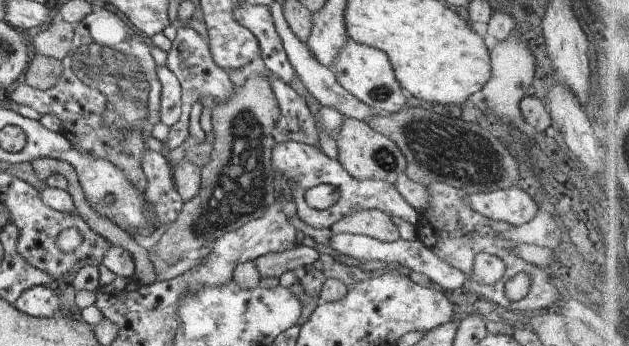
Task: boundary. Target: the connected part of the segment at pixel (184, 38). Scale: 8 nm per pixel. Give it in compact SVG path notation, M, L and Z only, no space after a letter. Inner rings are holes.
M178 21L177 26L177 36L172 42L172 48L168 53L166 67L177 77L181 85L181 118L169 129L169 135L164 141L167 150L178 148L189 140L188 124L191 107L197 101L199 102L199 99L211 97L214 102L221 103L221 101L227 101L235 93L235 86L229 79L229 75L215 63L209 45L205 43L203 37L185 22Z

